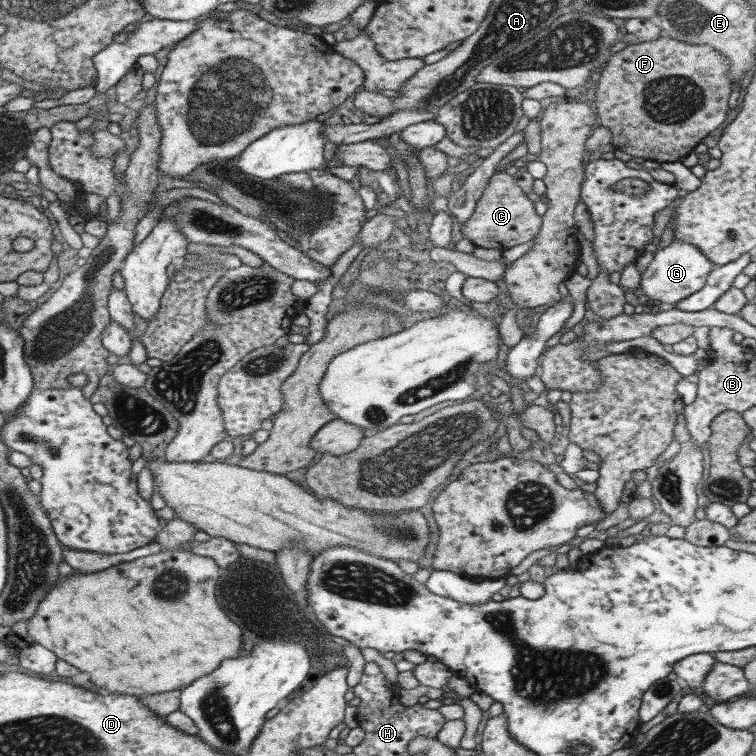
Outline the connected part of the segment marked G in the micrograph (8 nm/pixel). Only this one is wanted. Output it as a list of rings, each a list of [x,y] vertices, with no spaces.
[[[672,240],[667,247],[655,252],[650,265],[642,273],[640,295],[649,304],[678,304],[705,285],[706,278],[713,268],[715,265],[702,252],[698,251],[696,246],[682,242],[682,240]]]

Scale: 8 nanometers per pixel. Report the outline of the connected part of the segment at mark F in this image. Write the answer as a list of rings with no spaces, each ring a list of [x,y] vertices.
[[[662,30],[655,40],[627,46],[614,54],[603,68],[593,106],[599,118],[598,124],[610,130],[612,146],[632,157],[659,163],[681,162],[726,120],[732,94],[730,73],[729,59],[710,44],[681,42]]]

